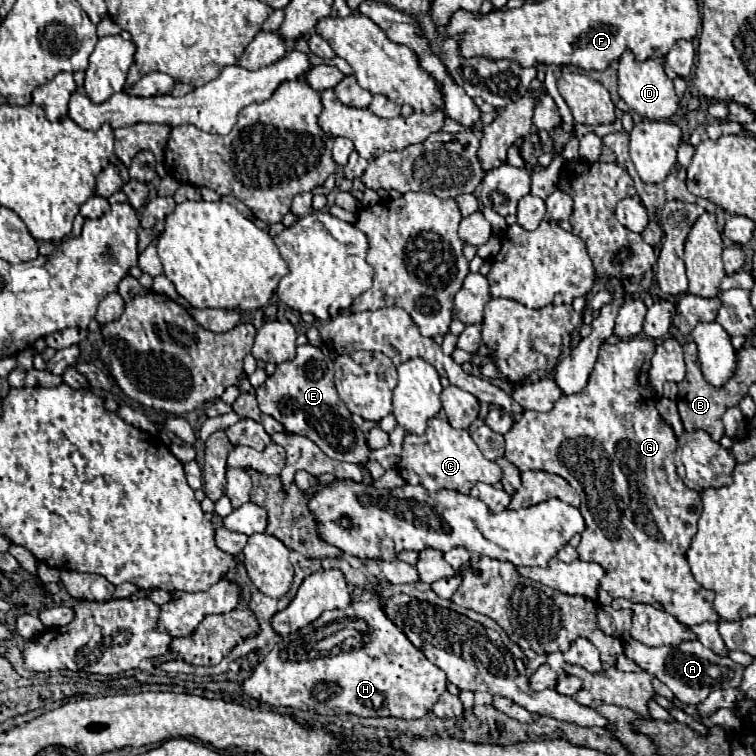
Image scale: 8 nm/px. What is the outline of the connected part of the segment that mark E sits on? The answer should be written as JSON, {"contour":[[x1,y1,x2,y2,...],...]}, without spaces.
{"contour":[[306,343,298,347,298,355,292,361,276,365,272,377,256,389,260,411,280,421,288,433,304,435,312,439,330,459,364,463,368,461,370,447,366,445,362,429,352,423,352,413,340,401,334,387,334,361,318,347]]}

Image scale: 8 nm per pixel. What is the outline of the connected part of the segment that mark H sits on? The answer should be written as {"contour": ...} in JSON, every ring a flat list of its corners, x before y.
{"contour":[[372,593,370,601,354,601,346,609,332,609,322,613,308,627,284,635,280,643,264,657,254,673,240,683,244,695,268,703,272,707,292,707,322,715,358,715,358,717,424,717,438,697,446,691,446,673,426,659,410,639,390,621,384,611,380,593]]}

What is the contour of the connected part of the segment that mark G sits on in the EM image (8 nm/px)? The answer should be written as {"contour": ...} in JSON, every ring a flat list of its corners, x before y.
{"contour":[[634,337,634,339,628,339,628,341,618,341,614,345,610,343,602,343,600,345,600,353,598,353,598,361,594,365,594,371,590,373,590,379,588,379,588,385,580,391,580,393,574,393,570,399,558,399,552,407,552,411,548,413,536,413,536,411,524,411,522,417,518,417,512,425,512,429,504,435,506,439,506,459,516,465,520,471,526,471,526,469,532,469,532,471,546,471,546,473,554,473,554,475,560,475,562,479,566,479,572,487,578,487,578,491,582,493,582,505,580,505,580,513,586,521,586,529,582,531,582,541,580,545,576,547,578,549,578,559,582,561,592,561,592,563,598,563,604,567,606,575,600,579,600,587,604,591,610,593,610,597,624,597,628,601,634,601,634,603,660,603,662,609,666,609,668,613,672,613,674,617,678,617,682,623,686,623,688,627,692,625,700,625,704,621,714,621,718,623,720,617,714,613,714,607,712,607,712,601,714,601,714,593,710,593,708,589,700,587,694,579,694,575,690,573,690,565,686,561,686,549,690,547,690,541,696,533,696,523,698,523,698,517,702,513,702,503,700,503,700,493,688,489,682,479,678,477,676,473,676,465,674,465,674,451,678,447,678,441,674,437,674,431,662,421,662,417,658,415,656,411,656,399,654,399,654,393,648,385,648,369,650,369,650,357,654,355,654,349,656,345,650,341,650,339,642,339,642,337]]}

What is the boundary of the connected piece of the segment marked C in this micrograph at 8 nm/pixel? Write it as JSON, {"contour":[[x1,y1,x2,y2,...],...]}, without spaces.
{"contour":[[432,417,424,435,406,435,402,459,398,463,398,473,406,483,422,485,430,493,442,489,454,489,458,493,468,493,476,483,496,485,502,479,502,471,494,461,482,457,480,449,474,445,466,429,454,429,446,419]]}

